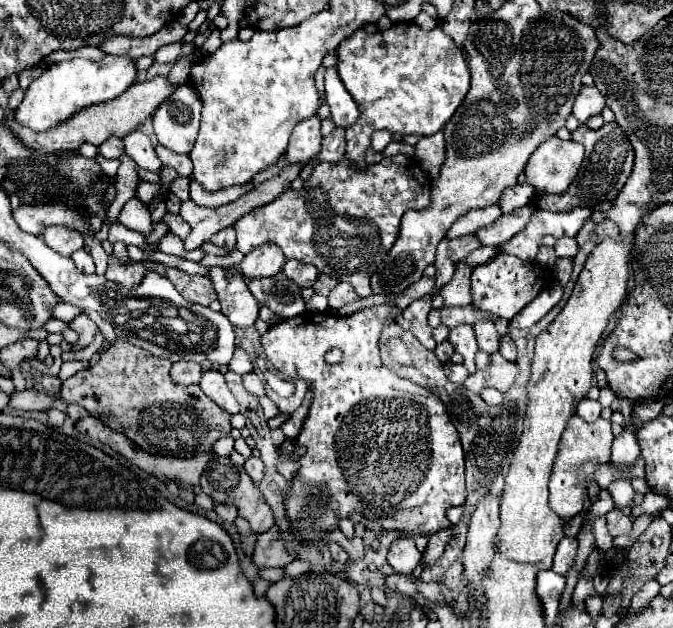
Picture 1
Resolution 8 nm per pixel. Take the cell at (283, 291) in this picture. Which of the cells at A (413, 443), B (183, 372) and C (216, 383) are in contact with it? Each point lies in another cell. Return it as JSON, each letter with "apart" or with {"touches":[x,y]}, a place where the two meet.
{"A":{"touches":[293,316]},"B":"apart","C":"apart"}

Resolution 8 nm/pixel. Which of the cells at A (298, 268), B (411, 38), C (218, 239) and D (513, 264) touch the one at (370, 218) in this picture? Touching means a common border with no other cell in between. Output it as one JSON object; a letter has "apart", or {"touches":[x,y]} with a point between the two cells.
{"A":{"touches":[305,263]},"B":{"touches":[354,167]},"C":{"touches":[236,237]},"D":"apart"}

